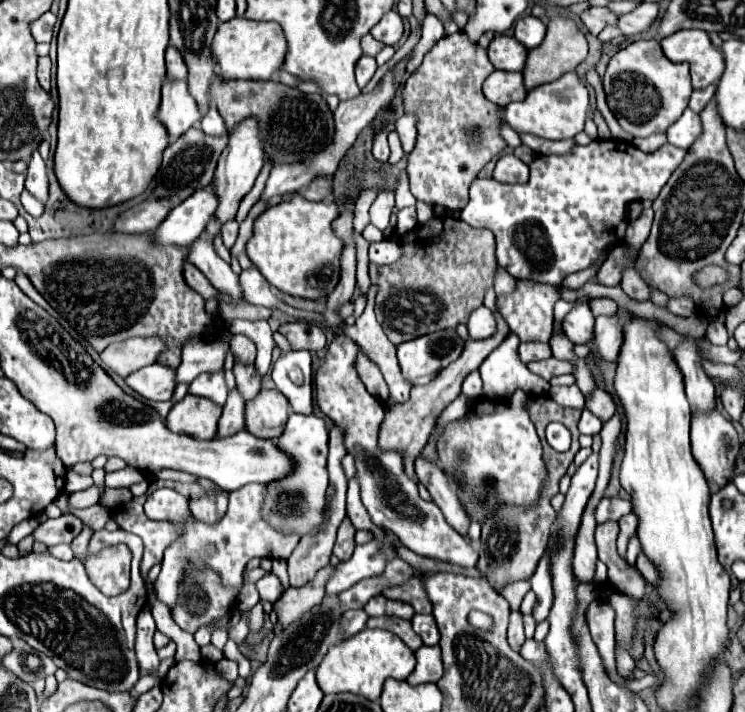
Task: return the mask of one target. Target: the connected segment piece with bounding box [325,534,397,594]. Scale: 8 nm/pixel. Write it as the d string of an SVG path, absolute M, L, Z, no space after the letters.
M389 534L383 536L383 540L371 540L363 546L357 546L353 556L347 562L341 562L335 570L335 574L329 578L329 584L325 586L327 594L339 594L341 590L349 588L351 584L379 576L385 570L387 560L397 558L397 552L393 548L393 538Z

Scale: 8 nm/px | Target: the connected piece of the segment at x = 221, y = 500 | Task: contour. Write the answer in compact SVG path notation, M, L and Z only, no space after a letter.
M201 480L199 484L203 486L203 490L207 494L201 500L191 502L191 512L193 512L195 520L199 520L203 524L215 524L227 512L227 492L217 488L211 480Z

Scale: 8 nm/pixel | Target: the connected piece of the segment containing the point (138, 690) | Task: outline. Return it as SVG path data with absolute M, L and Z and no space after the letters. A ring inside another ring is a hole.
M141 676L139 678L139 682L137 682L137 686L135 686L135 690L133 690L133 694L145 694L147 690L151 690L151 686L159 686L161 684L161 680L159 678L155 678L155 676Z

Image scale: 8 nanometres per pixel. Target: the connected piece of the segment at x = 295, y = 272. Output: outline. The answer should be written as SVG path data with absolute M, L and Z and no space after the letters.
M293 196L289 202L281 202L277 206L267 208L257 220L253 228L253 236L247 242L247 256L259 268L259 272L269 280L271 286L279 288L285 294L321 300L333 292L339 282L339 256L341 256L341 240L333 234L331 222L337 218L335 202L305 202L303 196Z

